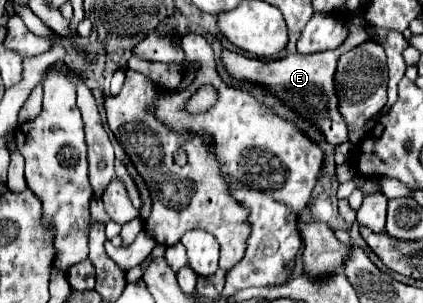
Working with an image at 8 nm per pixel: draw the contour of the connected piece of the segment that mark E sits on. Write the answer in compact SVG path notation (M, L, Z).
M361 16L353 19L346 19L345 26L349 29L349 35L345 43L335 49L335 51L323 51L323 53L313 53L313 55L289 55L279 61L261 61L253 57L245 57L241 53L233 53L223 49L221 51L221 65L223 69L231 75L233 81L247 81L251 85L259 85L265 91L271 91L275 97L279 97L285 105L291 107L301 119L307 119L315 123L315 127L321 131L327 143L331 145L341 145L349 143L351 131L339 113L339 99L335 93L335 69L339 63L339 57L347 53L347 49L353 49L355 45L361 45L363 41L369 41L371 37L367 35L366 21Z

